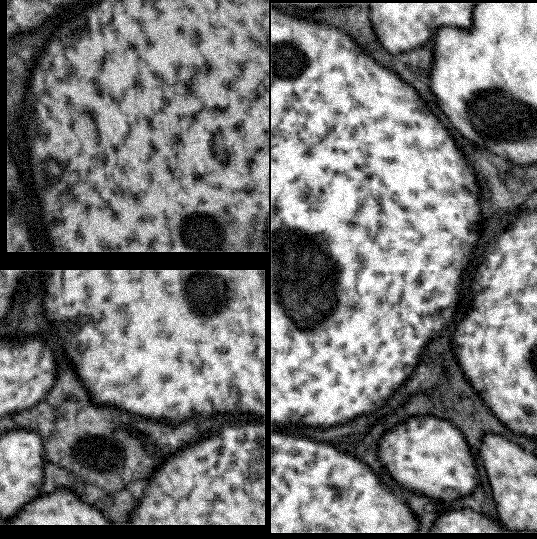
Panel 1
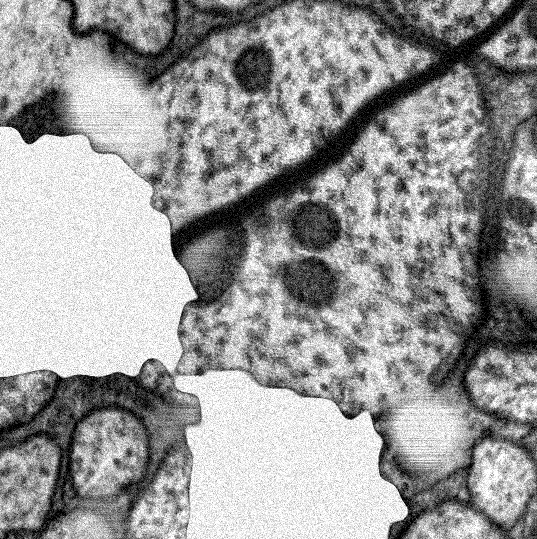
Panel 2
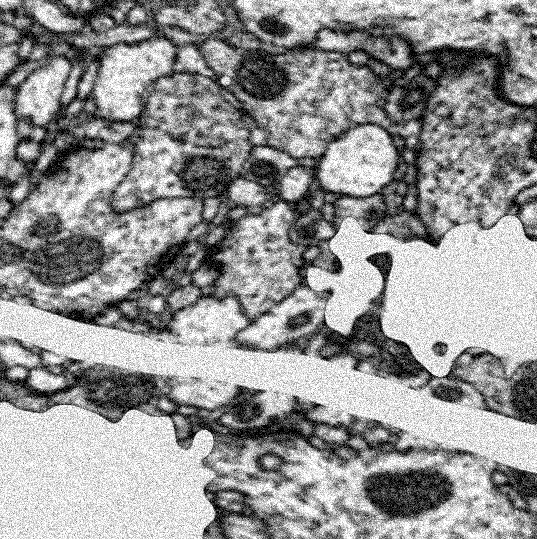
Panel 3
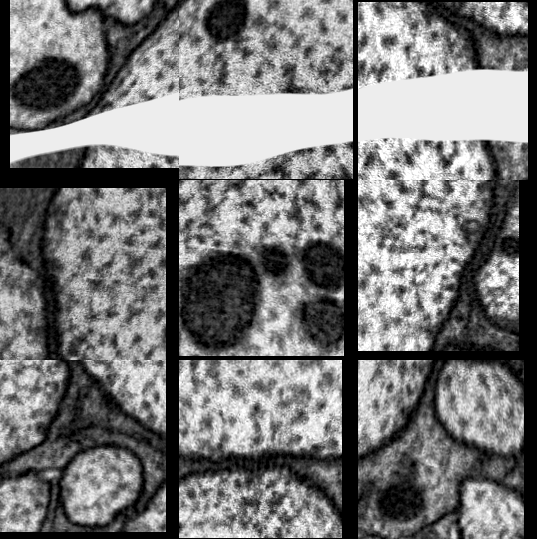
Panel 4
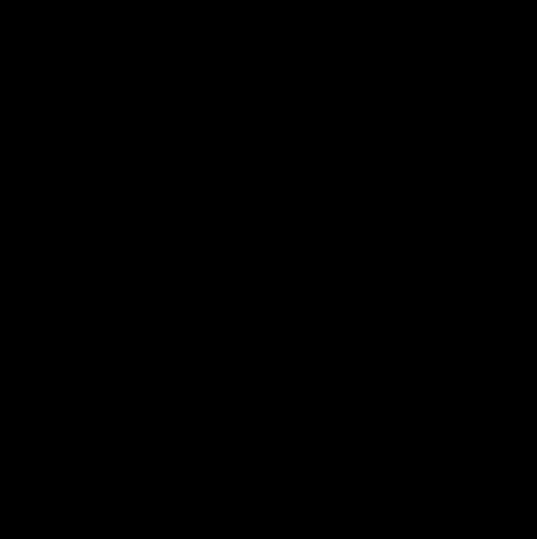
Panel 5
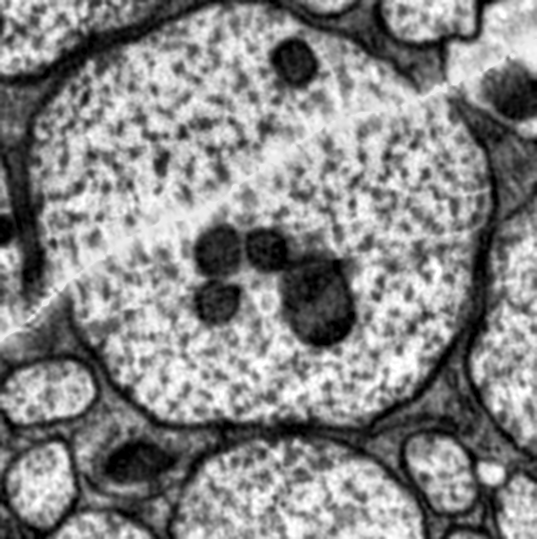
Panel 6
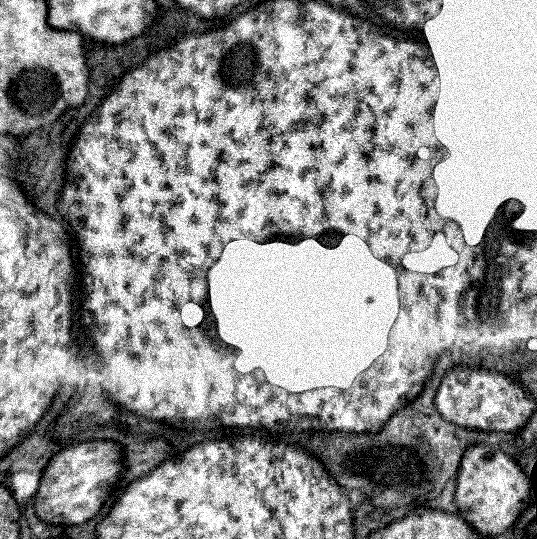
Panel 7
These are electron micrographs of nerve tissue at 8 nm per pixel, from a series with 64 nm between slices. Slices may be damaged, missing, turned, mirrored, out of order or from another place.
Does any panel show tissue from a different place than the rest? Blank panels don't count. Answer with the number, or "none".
3

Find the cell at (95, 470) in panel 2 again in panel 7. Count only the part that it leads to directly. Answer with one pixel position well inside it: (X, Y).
(75, 481)

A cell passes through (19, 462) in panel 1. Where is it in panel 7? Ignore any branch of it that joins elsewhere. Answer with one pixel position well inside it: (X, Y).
(491, 493)

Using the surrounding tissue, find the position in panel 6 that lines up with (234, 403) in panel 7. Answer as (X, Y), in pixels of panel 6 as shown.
(307, 401)

